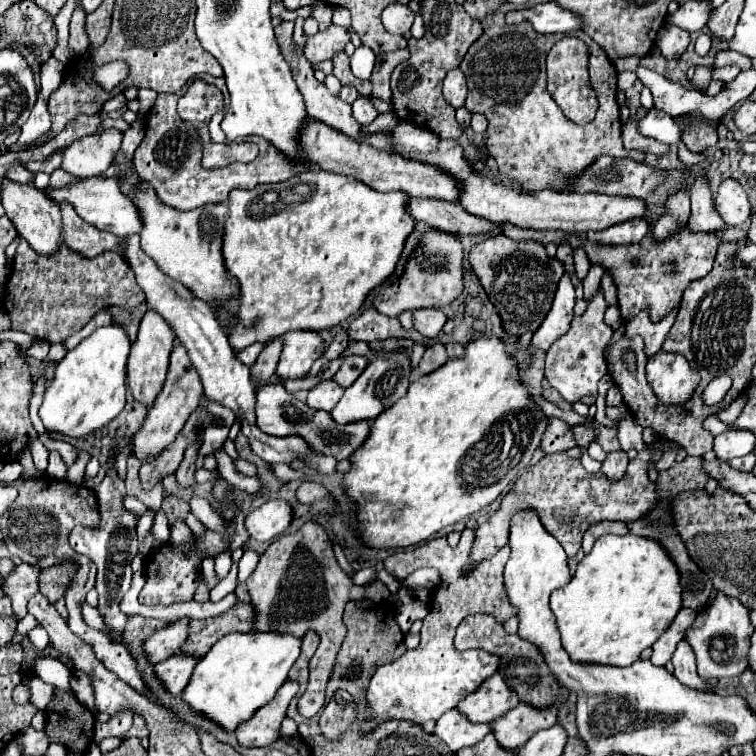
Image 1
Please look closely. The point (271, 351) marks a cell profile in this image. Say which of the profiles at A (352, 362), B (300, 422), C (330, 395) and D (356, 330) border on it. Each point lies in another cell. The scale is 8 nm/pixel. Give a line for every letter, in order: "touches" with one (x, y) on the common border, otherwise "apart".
A: apart
B: touches (265, 383)
C: apart
D: apart

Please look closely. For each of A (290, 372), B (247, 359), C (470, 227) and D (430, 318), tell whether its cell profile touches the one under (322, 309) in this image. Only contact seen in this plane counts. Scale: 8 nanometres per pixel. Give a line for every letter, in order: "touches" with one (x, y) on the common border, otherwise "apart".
A: touches (300, 329)
B: touches (251, 344)
C: touches (408, 210)
D: apart

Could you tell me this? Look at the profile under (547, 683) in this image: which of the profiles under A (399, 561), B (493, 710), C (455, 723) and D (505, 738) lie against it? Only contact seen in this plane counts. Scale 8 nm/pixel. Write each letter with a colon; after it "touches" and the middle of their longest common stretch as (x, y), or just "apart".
A: touches (477, 648)
B: touches (509, 686)
C: apart
D: touches (537, 706)

